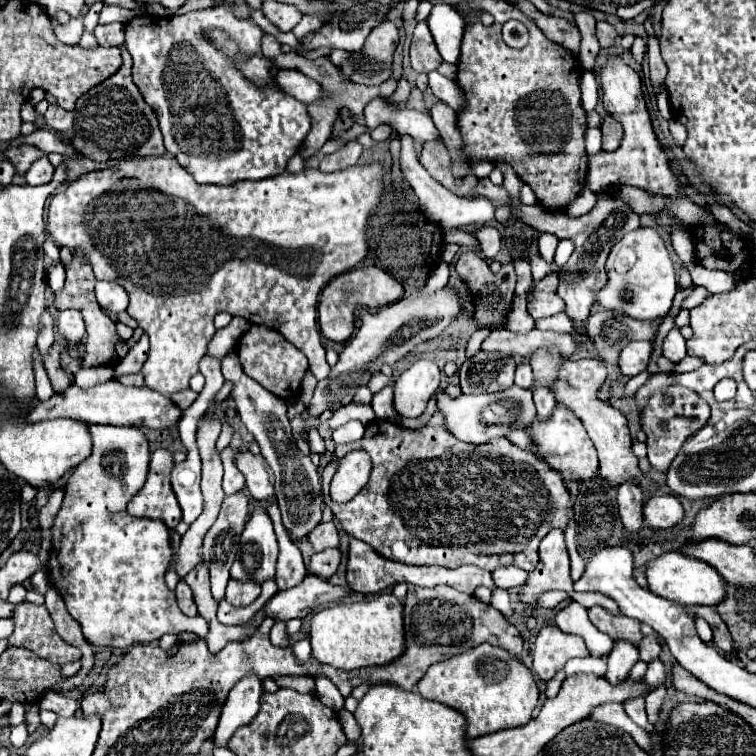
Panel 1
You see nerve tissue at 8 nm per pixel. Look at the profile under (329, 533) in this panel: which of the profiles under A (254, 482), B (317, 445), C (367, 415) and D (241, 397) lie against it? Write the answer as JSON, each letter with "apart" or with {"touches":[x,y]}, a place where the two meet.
{"A":"apart","B":"apart","C":"apart","D":{"touches":[313,530]}}

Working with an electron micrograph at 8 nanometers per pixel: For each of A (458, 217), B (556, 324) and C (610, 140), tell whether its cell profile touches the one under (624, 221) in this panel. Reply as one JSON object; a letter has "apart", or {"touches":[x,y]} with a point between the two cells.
{"A":{"touches":[483,197]},"B":{"touches":[571,322]},"C":"apart"}

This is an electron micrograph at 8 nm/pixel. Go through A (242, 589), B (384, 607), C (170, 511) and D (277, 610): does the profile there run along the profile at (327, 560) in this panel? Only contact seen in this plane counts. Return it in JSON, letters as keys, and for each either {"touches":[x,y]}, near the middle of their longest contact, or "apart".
{"A":"apart","B":"apart","C":"apart","D":{"touches":[317,575]}}

